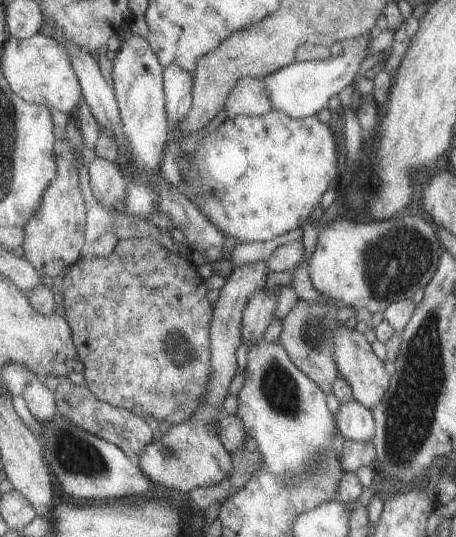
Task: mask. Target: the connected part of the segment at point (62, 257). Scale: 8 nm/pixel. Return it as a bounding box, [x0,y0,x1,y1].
[23,138,87,276]

